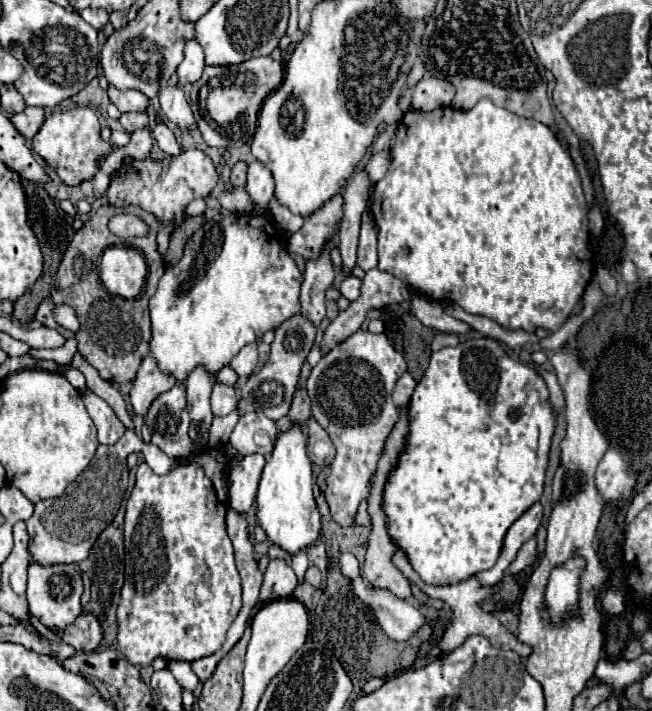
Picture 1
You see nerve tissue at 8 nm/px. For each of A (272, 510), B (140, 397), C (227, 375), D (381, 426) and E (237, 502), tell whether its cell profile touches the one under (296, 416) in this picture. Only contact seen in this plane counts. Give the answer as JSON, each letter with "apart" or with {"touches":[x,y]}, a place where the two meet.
{"A":{"touches":[299,425]},"B":"apart","C":"apart","D":{"touches":[309,399]},"E":"apart"}

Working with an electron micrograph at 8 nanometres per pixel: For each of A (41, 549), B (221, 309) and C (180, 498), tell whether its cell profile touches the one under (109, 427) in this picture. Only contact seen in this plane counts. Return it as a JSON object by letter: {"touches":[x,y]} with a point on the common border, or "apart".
{"A":{"touches":[115,442]},"B":"apart","C":"apart"}

